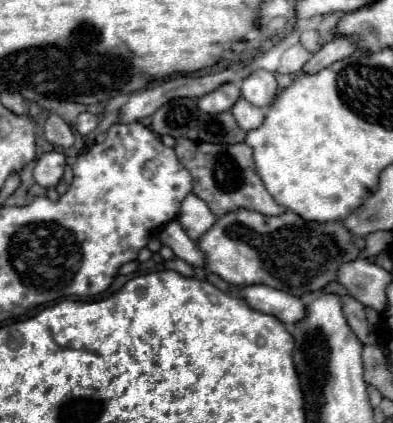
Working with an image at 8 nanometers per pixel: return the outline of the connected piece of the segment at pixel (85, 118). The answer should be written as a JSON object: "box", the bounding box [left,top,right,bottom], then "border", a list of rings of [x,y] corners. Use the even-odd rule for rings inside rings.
{"box":[75,112,99,136],"border":[[[83,112],[83,114],[77,116],[75,130],[77,130],[81,136],[87,136],[87,134],[91,134],[91,132],[97,128],[97,124],[99,124],[99,118],[97,118],[95,114],[91,114],[91,112]]]}

